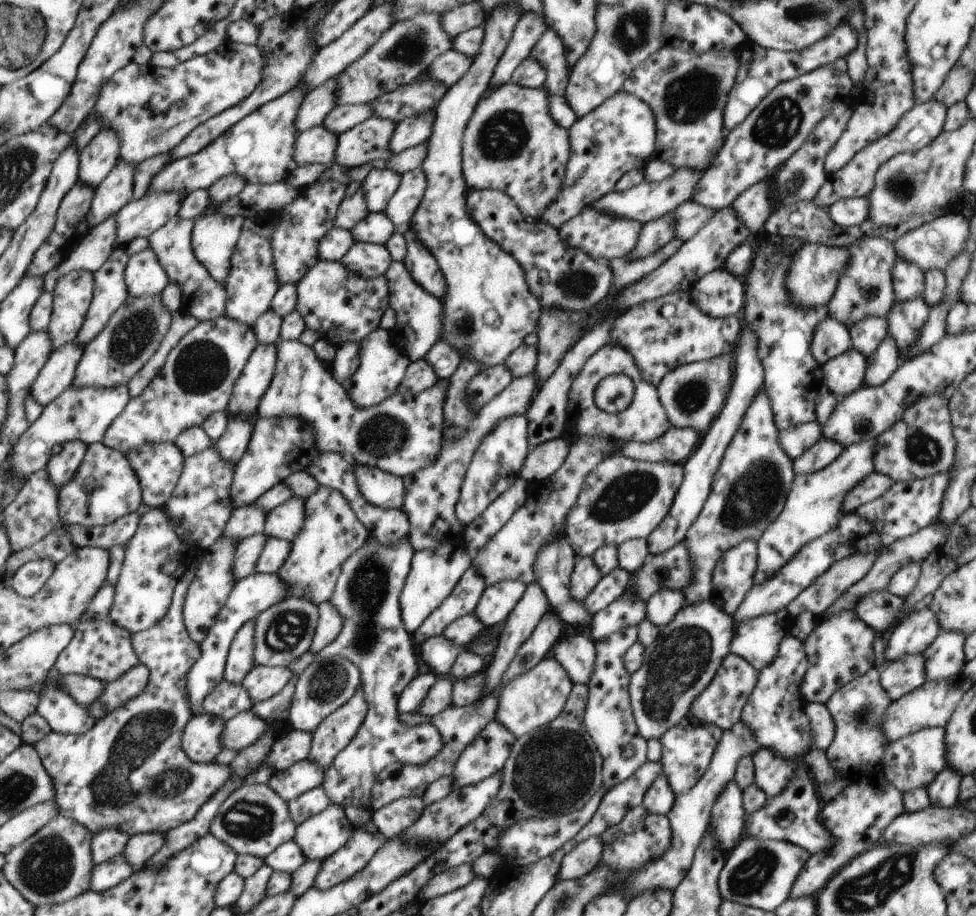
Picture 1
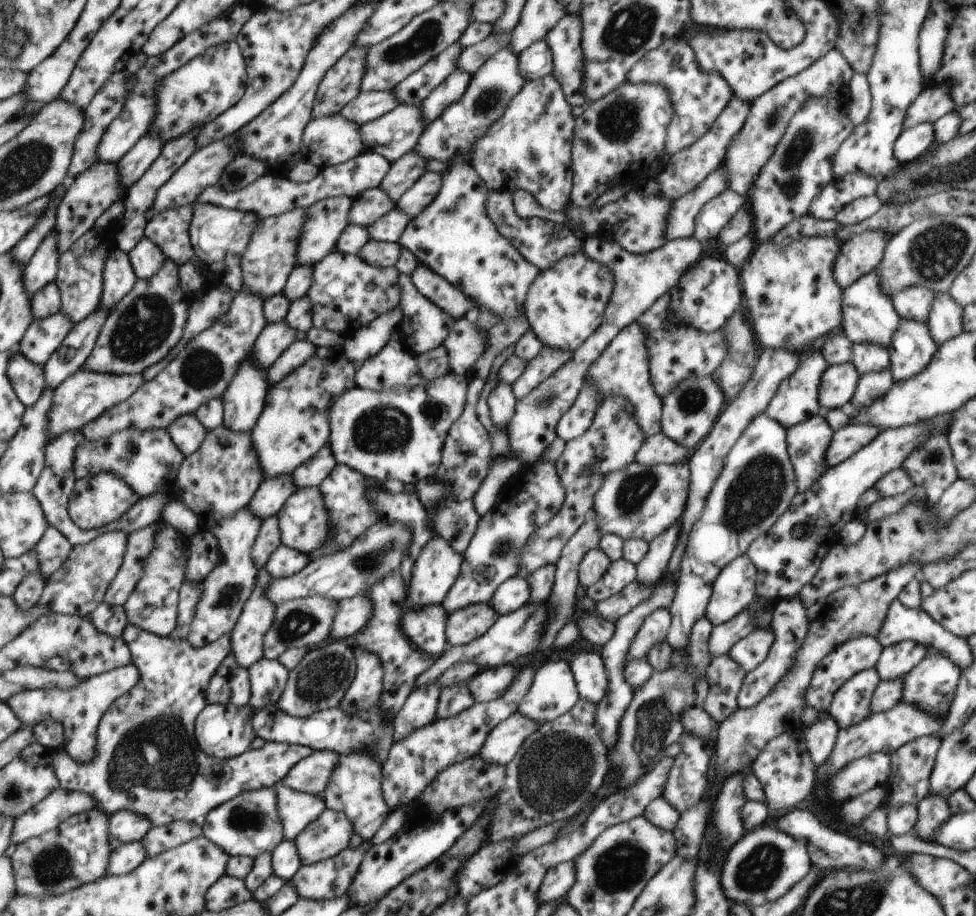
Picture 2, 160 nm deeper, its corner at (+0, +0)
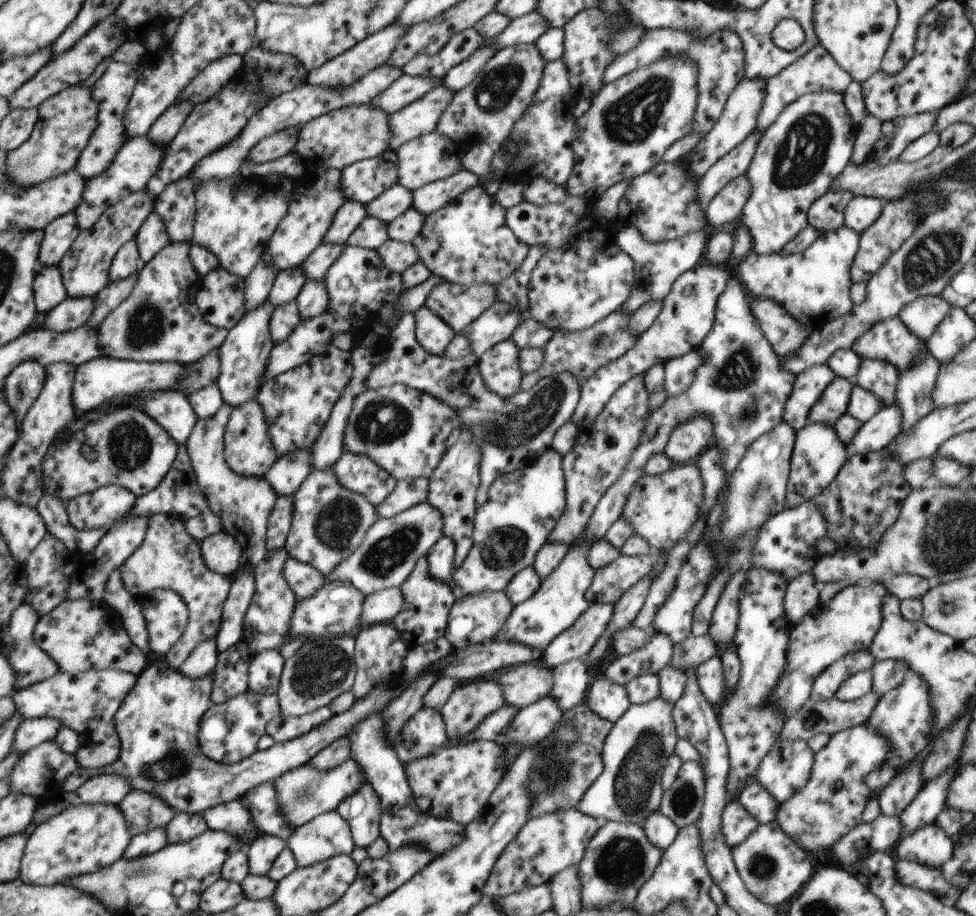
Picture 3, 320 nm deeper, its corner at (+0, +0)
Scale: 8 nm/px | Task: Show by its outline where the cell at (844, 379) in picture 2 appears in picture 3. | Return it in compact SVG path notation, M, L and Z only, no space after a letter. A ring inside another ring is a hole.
M835 377L819 401L811 408L808 415L809 422L834 427L836 421L847 413L851 390L855 383L856 381Z

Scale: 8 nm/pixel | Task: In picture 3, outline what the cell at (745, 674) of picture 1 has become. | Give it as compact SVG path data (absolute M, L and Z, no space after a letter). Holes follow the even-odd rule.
M718 655L705 660L694 670L702 694L711 702L718 704L724 695L731 692L725 683L723 664Z

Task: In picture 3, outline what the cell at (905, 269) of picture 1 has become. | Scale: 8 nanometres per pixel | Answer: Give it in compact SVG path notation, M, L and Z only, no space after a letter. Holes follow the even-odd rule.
M940 295L923 296L909 302L897 316L912 334L926 343L951 308Z

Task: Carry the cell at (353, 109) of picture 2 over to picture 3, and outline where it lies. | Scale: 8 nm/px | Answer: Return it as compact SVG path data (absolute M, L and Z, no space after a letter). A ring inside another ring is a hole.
M403 73L382 94L373 98L370 104L391 115L442 84L444 84L444 78L438 80L430 75L412 76Z

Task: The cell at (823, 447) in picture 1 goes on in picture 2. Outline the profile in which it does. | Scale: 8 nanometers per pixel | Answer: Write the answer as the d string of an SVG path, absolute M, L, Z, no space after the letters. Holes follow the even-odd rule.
M850 424L832 435L827 450L827 465L834 466L849 459L853 454L872 443L884 429L876 425Z

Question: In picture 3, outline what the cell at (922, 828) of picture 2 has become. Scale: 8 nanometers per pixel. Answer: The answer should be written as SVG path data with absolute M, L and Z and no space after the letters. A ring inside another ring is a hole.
M935 824L919 828L914 834L904 837L894 850L894 857L911 861L925 867L940 868L952 858L954 842L944 834L944 829Z

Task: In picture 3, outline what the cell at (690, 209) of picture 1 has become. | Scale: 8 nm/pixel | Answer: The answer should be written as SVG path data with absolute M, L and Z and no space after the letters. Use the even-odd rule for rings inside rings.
M738 175L717 192L707 204L705 215L709 222L709 233L716 230L717 226L734 222L738 216L742 216L744 205L751 195L749 178Z

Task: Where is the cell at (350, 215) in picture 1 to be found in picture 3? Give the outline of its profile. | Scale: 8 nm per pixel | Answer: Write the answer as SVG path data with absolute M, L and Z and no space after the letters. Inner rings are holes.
M396 184L366 204L367 214L388 224L412 207L412 199L413 191Z

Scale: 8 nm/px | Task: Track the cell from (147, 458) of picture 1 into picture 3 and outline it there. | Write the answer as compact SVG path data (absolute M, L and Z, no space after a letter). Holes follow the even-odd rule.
M134 407L112 409L95 421L74 418L68 421L62 430L63 435L57 434L41 460L41 487L43 494L57 496L66 502L74 499L75 496L94 492L104 485L120 485L135 493L138 498L147 495L162 482L179 447L159 421L155 421L148 416L148 413Z

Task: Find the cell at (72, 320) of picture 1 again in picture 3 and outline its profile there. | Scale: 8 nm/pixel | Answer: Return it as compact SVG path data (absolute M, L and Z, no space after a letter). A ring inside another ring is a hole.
M144 188L129 194L118 204L109 206L89 229L80 231L58 264L68 297L94 298L109 283L109 266L115 252L118 252L126 241L135 238L145 218L153 211L154 202Z

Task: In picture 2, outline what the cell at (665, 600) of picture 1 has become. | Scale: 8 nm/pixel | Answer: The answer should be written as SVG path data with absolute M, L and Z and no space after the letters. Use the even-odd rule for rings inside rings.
M658 609L650 614L630 645L627 662L633 660L647 662L650 649L653 646L666 642L670 625L671 614L668 609Z

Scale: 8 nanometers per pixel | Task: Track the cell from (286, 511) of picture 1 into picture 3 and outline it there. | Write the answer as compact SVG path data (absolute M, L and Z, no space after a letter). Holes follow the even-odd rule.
M334 466L327 469L314 469L300 488L293 494L293 519L285 542L285 551L298 562L313 566L323 575L329 575L339 563L359 549L368 529L379 519L377 507L362 493L357 493L340 484Z

